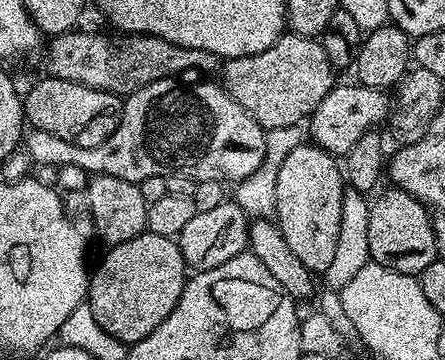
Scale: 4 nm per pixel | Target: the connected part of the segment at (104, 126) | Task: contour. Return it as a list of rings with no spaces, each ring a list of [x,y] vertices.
[[[43,77],[31,85],[30,92],[25,92],[22,109],[25,122],[31,128],[45,129],[77,147],[95,147],[108,141],[120,125],[123,102],[123,96],[88,89],[88,85],[80,85],[76,81]]]

